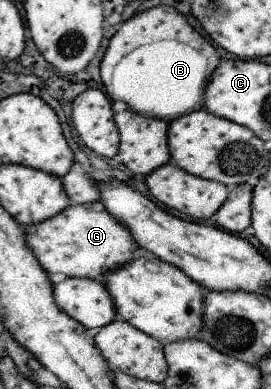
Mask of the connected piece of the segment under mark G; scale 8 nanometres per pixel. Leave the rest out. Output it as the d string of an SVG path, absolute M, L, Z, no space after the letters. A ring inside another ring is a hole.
M99 201L67 206L49 220L25 226L23 232L27 248L31 248L46 273L65 274L66 277L100 280L105 272L121 268L143 252L135 244L129 228L119 224Z

